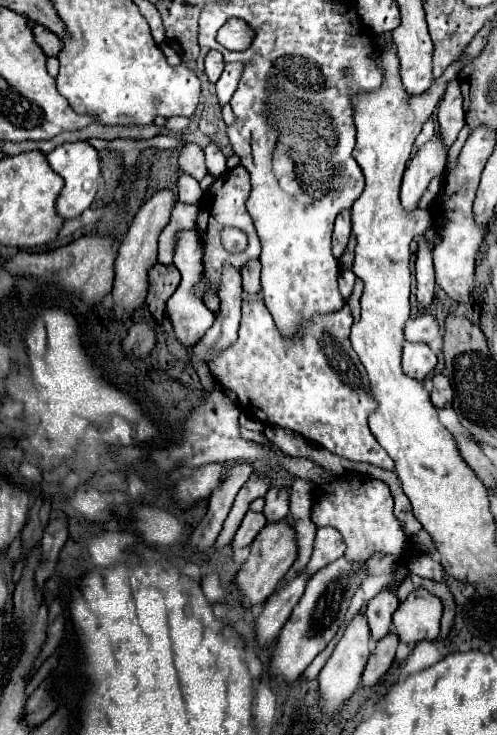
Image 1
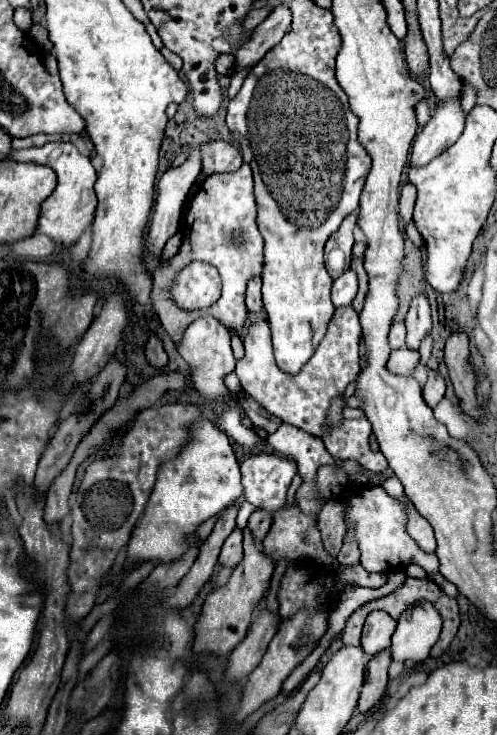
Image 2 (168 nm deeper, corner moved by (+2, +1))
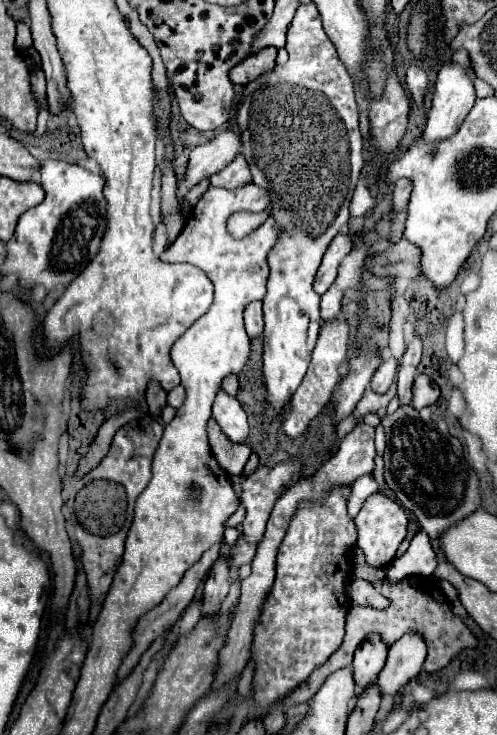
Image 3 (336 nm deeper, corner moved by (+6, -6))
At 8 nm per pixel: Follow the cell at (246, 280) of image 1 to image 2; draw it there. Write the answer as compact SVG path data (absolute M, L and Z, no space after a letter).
M256 277L248 283L248 291L246 291L246 307L248 307L248 311L252 311L252 313L256 313L256 311L262 309L260 287L262 287L262 281L256 279Z

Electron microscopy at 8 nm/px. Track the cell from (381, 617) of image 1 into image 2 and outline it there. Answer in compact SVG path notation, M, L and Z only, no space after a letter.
M374 611L368 615L362 631L362 649L368 657L378 655L380 651L390 647L390 637L396 629L396 621L388 617L384 611Z

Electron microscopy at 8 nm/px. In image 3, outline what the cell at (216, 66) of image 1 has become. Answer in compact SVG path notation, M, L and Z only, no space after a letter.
M267 47L252 56L248 56L246 60L242 60L240 64L236 64L236 68L232 68L232 72L228 74L230 80L234 84L248 84L252 78L258 78L260 74L268 72L274 66L274 60L277 57L276 48Z

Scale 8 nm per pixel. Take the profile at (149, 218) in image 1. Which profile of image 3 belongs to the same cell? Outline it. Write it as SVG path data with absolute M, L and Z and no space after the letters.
M226 130L218 134L212 142L196 146L190 152L188 168L184 172L184 178L178 180L178 200L182 202L190 188L194 188L202 178L208 178L216 172L220 172L226 164L234 160L234 156L240 150L240 136L232 130Z

